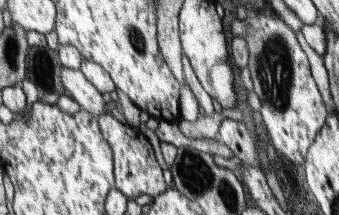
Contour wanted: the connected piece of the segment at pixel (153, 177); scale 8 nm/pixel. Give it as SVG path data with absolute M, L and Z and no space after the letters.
M103 112L103 114L95 116L95 118L99 122L99 130L101 130L103 138L111 146L115 190L119 190L119 192L123 192L123 196L131 196L131 198L141 196L141 194L147 194L151 198L161 196L165 192L165 182L161 178L161 172L163 170L157 166L155 158L153 158L153 150L151 150L147 138L139 130L117 122L109 112L107 114Z

